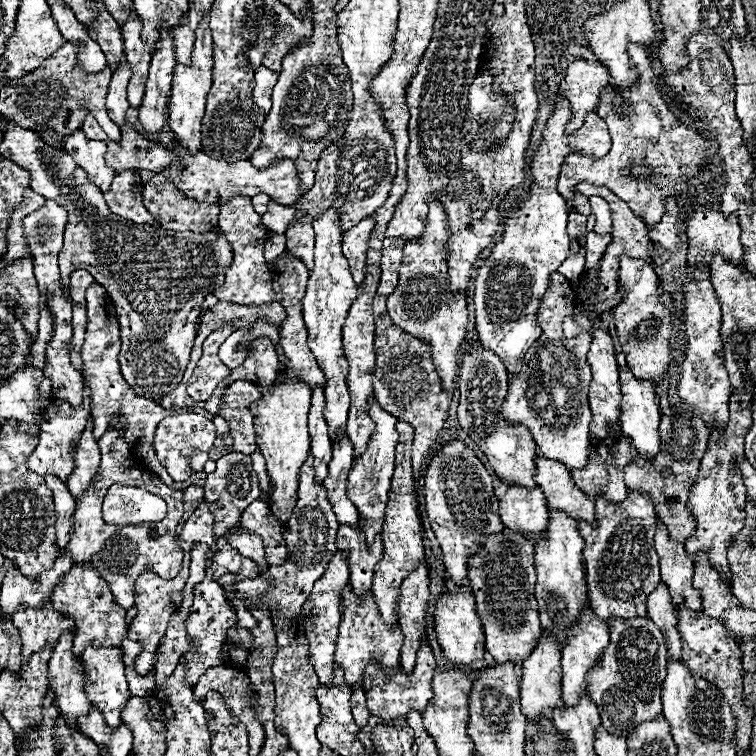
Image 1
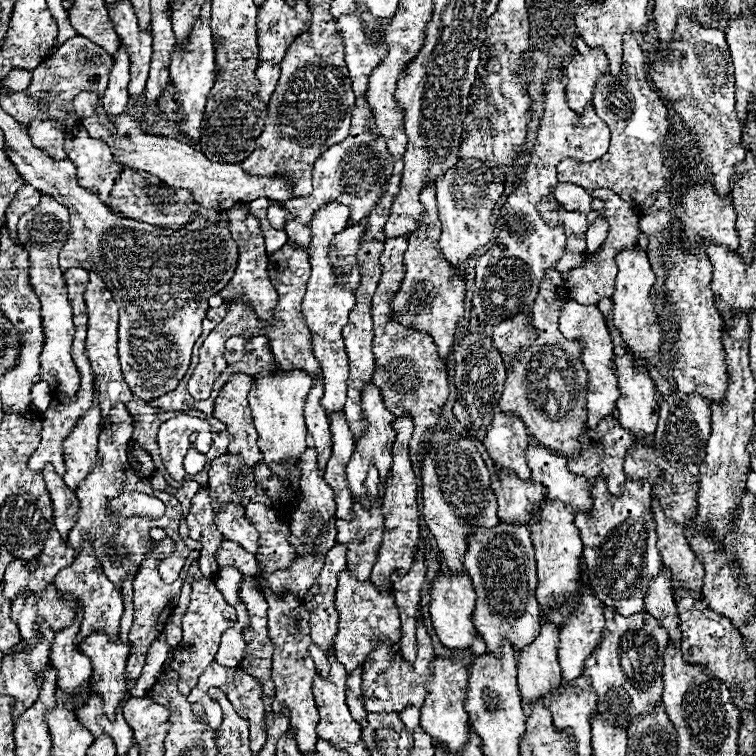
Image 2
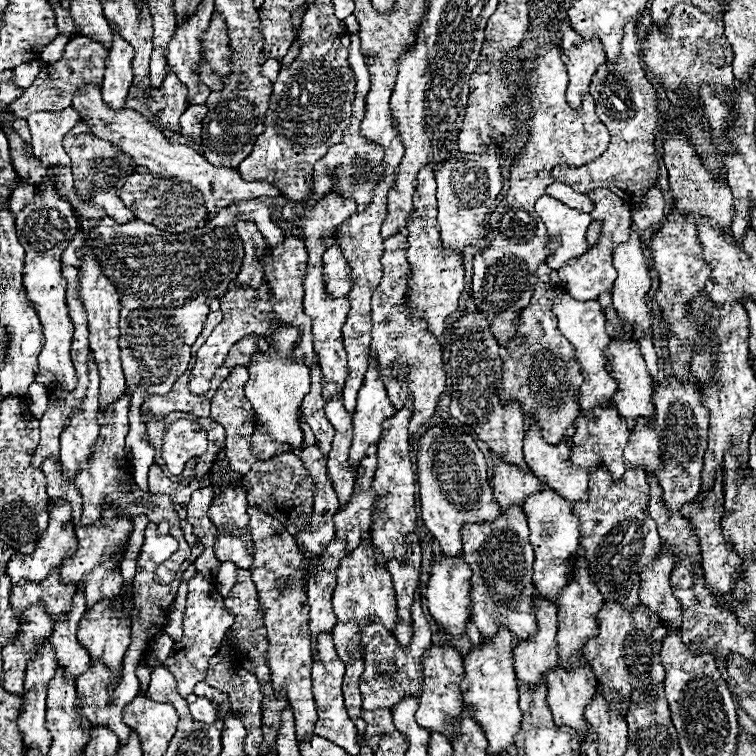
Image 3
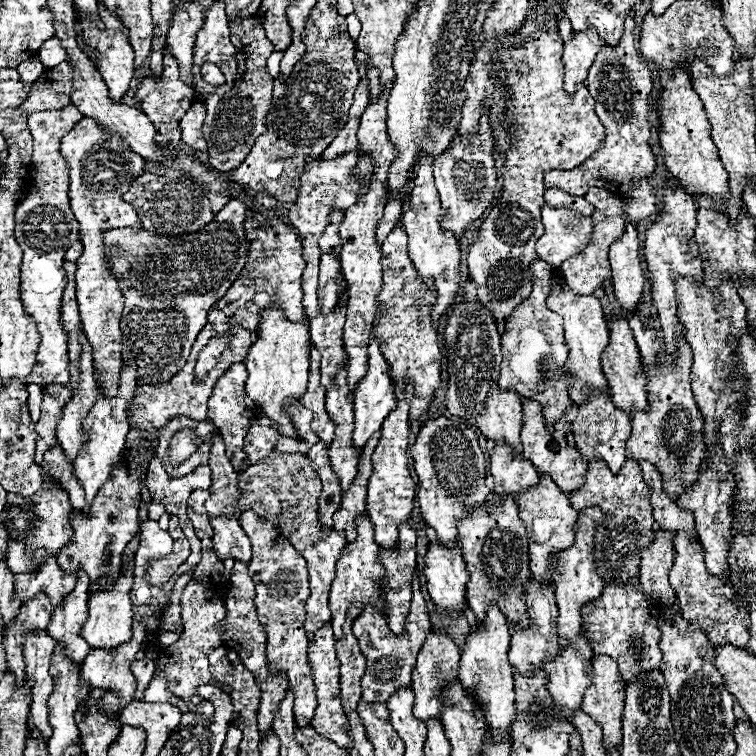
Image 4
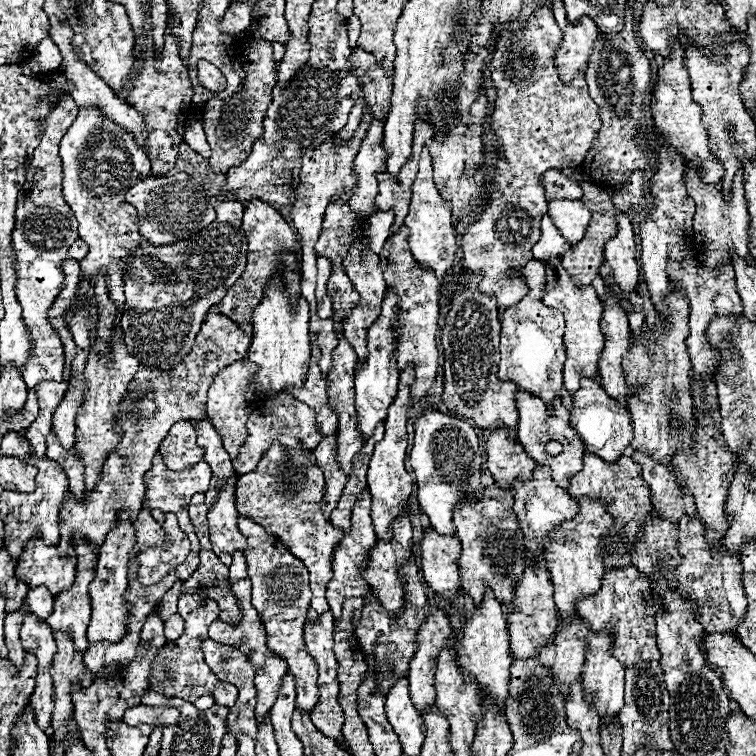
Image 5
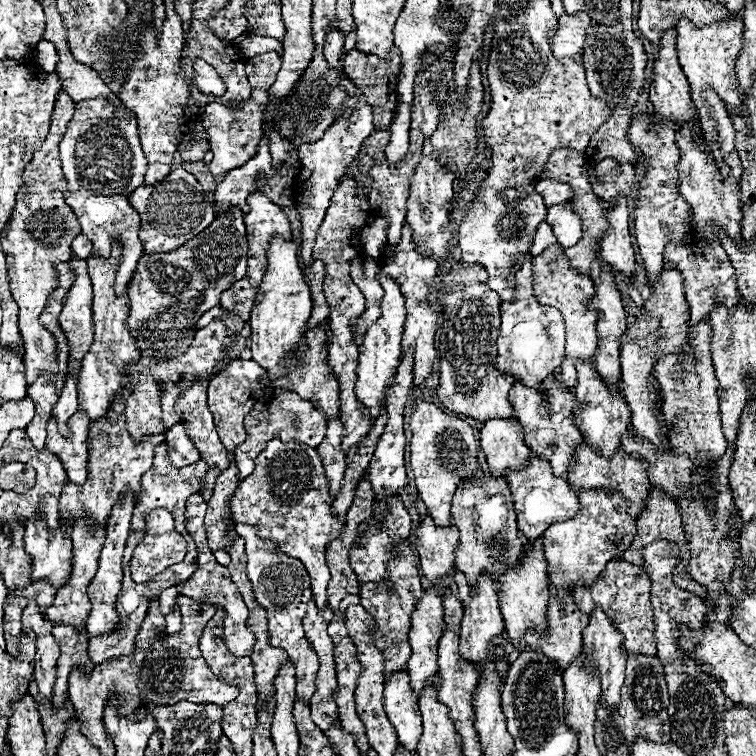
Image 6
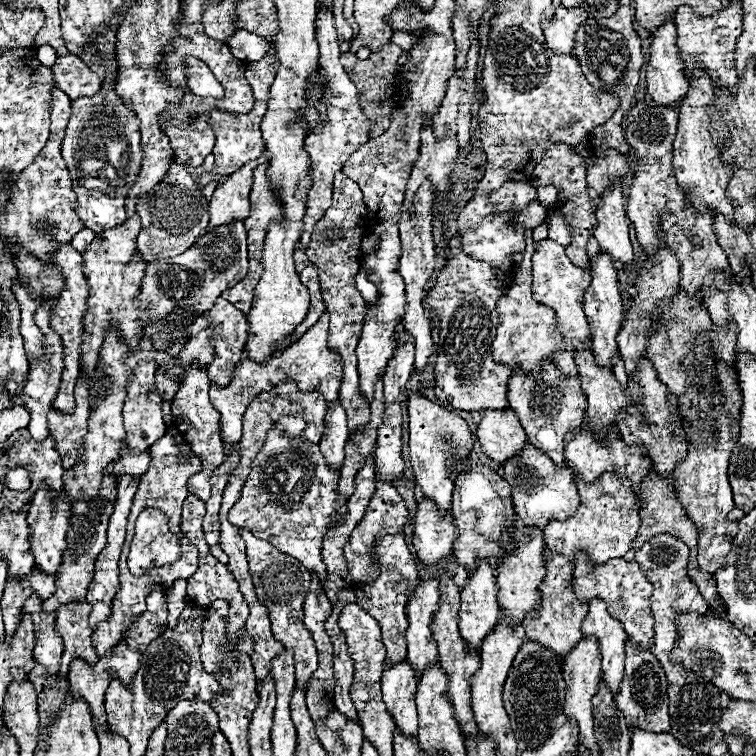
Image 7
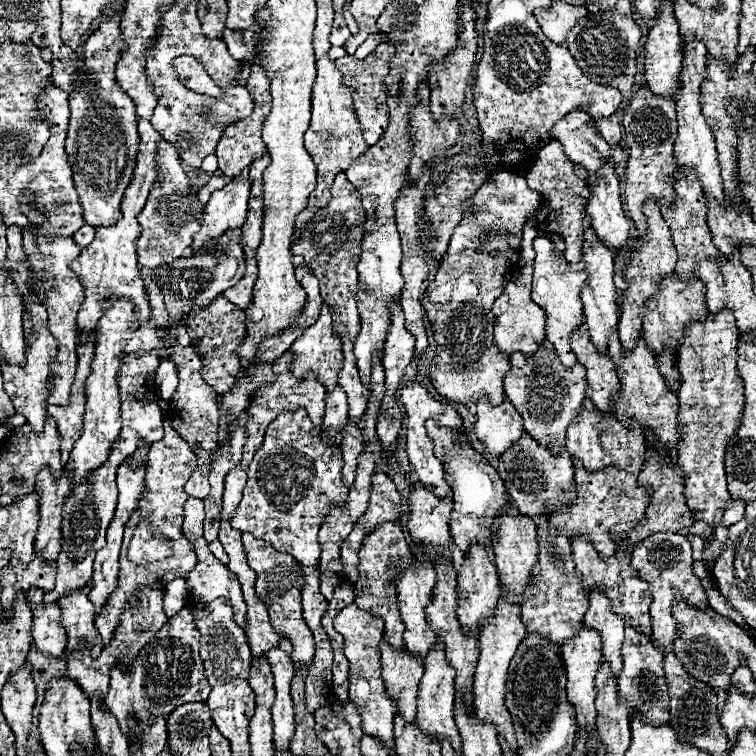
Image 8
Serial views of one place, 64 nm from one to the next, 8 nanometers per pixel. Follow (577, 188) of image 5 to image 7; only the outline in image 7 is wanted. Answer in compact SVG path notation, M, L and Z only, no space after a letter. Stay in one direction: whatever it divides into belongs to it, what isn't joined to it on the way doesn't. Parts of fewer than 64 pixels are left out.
M544 186L544 188L538 188L538 200L546 206L546 208L552 208L556 202L558 202L558 194L560 194L560 188L556 186Z

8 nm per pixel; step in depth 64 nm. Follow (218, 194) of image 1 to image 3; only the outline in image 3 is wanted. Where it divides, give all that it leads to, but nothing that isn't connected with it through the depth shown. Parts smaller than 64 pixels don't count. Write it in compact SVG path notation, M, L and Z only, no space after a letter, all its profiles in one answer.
M88 84L88 86L82 88L82 92L76 92L76 96L72 98L72 108L92 128L94 136L112 142L114 148L128 154L134 160L136 166L144 166L160 178L188 182L194 188L198 188L202 192L206 210L212 212L212 214L216 214L222 208L228 208L230 204L240 202L240 200L254 200L254 198L260 198L260 196L282 196L282 192L266 180L254 180L254 182L242 180L242 176L238 174L238 168L212 166L194 148L190 148L186 144L178 144L178 142L170 142L158 128L154 128L142 114L138 114L134 110L120 110L120 112L108 110L108 106L102 100L102 88L100 86Z

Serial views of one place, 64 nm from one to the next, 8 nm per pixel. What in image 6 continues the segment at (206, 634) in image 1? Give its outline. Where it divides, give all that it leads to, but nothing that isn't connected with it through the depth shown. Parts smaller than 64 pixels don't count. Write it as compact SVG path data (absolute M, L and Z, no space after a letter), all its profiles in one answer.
M178 596L180 612L182 612L182 630L176 636L166 636L162 642L154 644L148 652L148 660L144 660L144 668L140 674L140 692L142 692L142 704L144 708L146 700L158 702L158 704L174 704L176 700L188 700L188 702L212 702L218 706L226 706L228 702L236 700L238 690L230 684L220 682L212 670L206 666L200 650L198 640L206 628L206 624L214 618L216 606L214 604L202 604L194 598Z

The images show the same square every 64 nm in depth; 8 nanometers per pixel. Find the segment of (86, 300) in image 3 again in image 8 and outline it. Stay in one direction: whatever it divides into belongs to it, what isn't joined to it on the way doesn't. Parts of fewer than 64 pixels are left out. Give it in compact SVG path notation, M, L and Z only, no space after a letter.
M110 16L106 18L100 28L88 38L84 44L84 60L80 74L92 78L92 88L84 92L74 92L70 96L70 126L68 126L68 138L66 138L66 154L68 164L74 172L74 188L78 192L80 204L82 204L82 216L88 226L112 226L120 220L120 200L134 176L136 156L138 156L138 130L136 130L136 108L126 96L118 84L116 84L116 64L120 60L120 52L124 50L124 42L120 38L120 20L122 16Z

